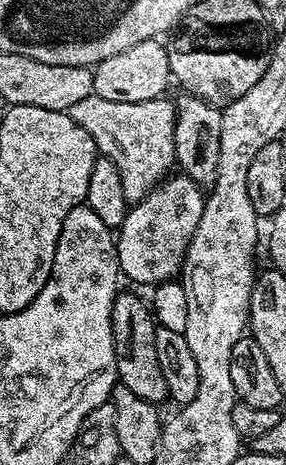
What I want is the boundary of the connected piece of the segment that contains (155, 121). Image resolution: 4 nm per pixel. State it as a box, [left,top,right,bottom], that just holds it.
[68,94,175,205]

